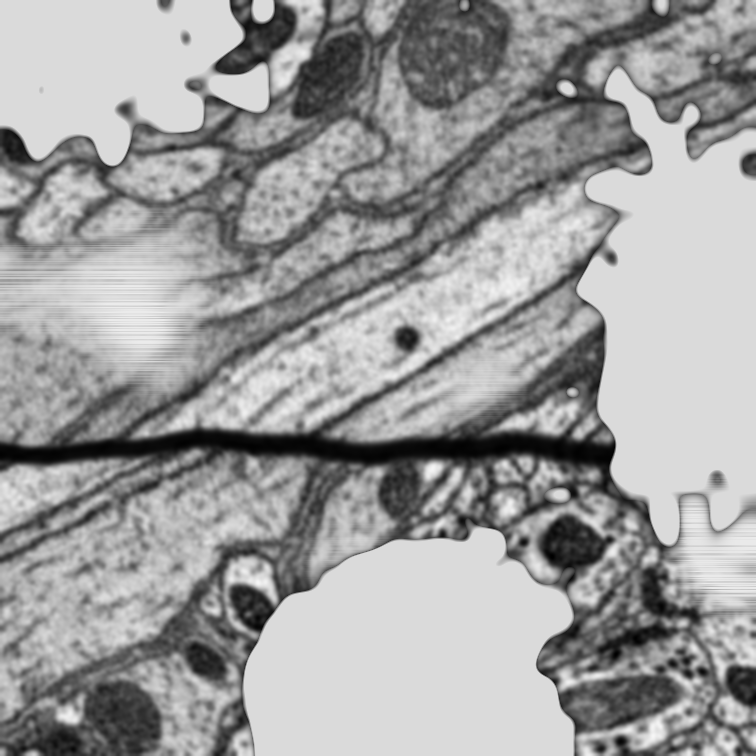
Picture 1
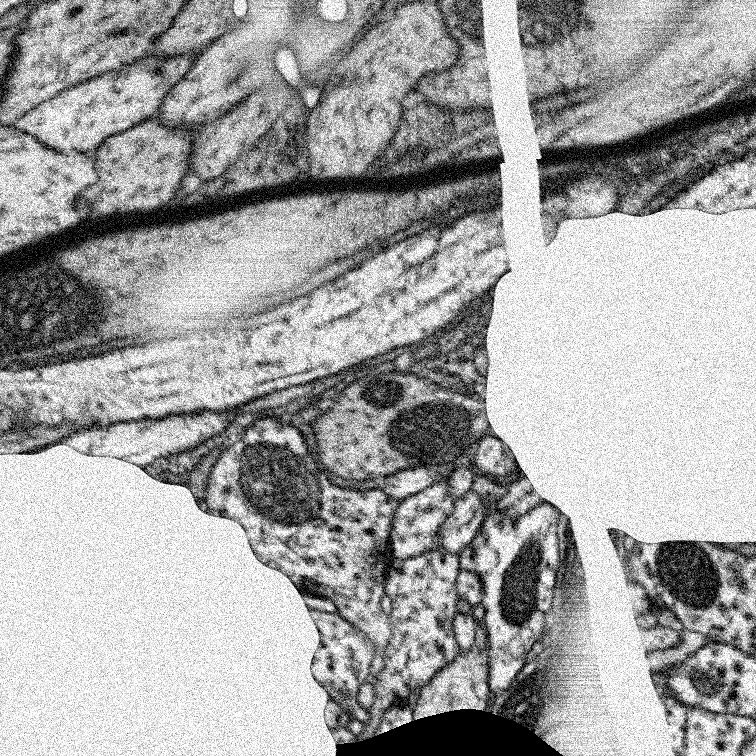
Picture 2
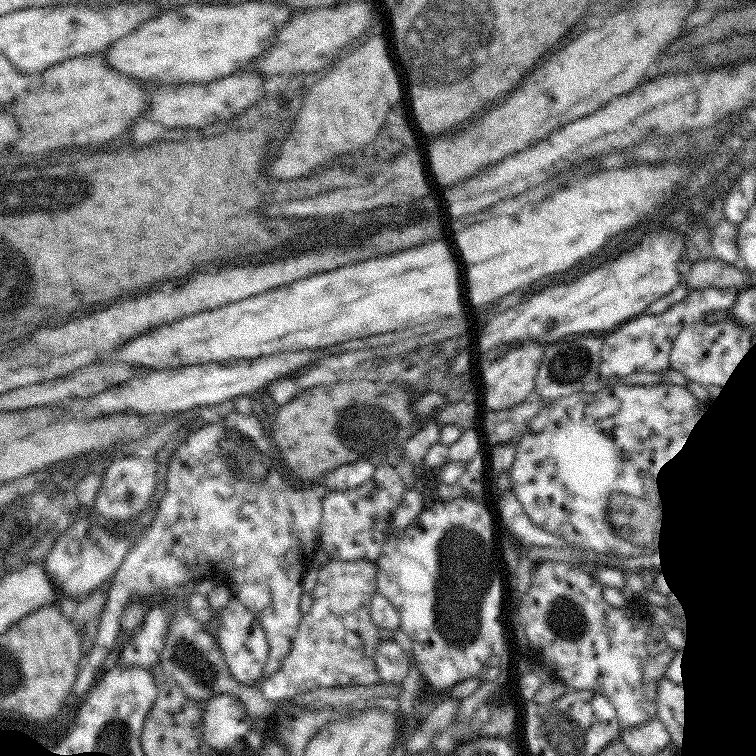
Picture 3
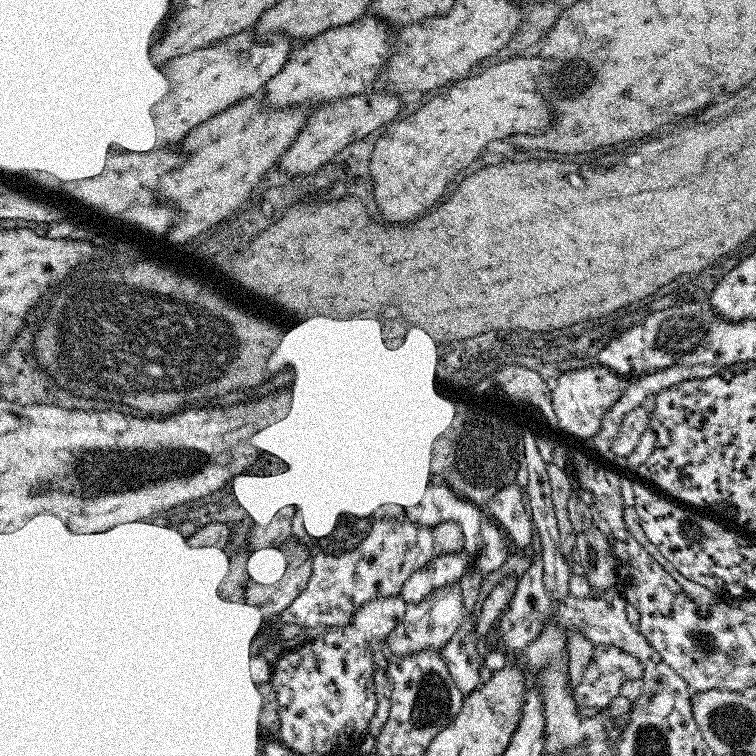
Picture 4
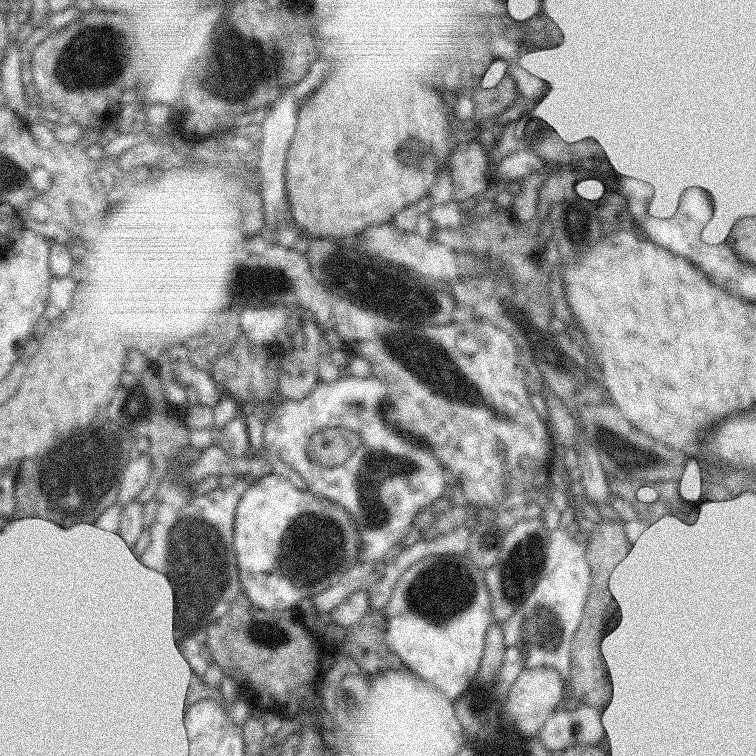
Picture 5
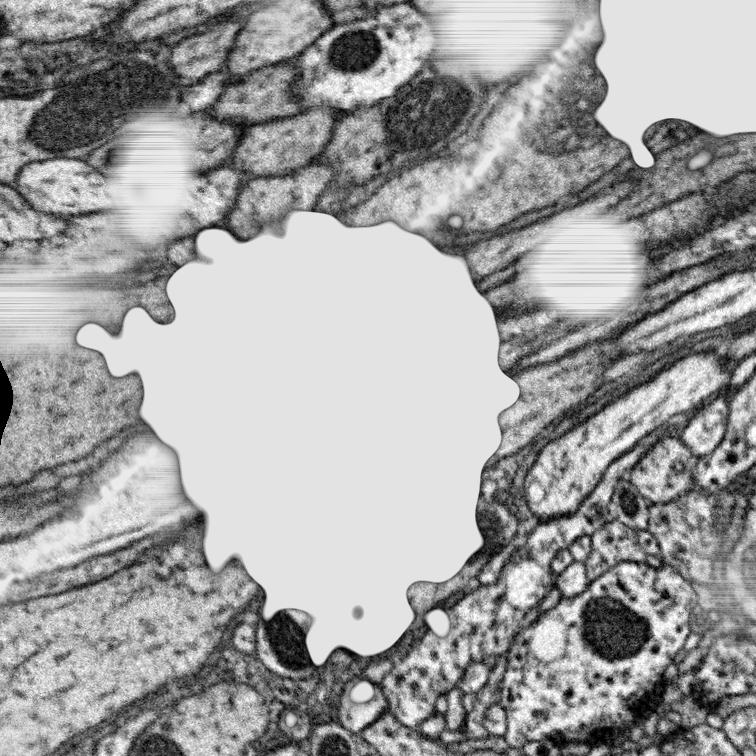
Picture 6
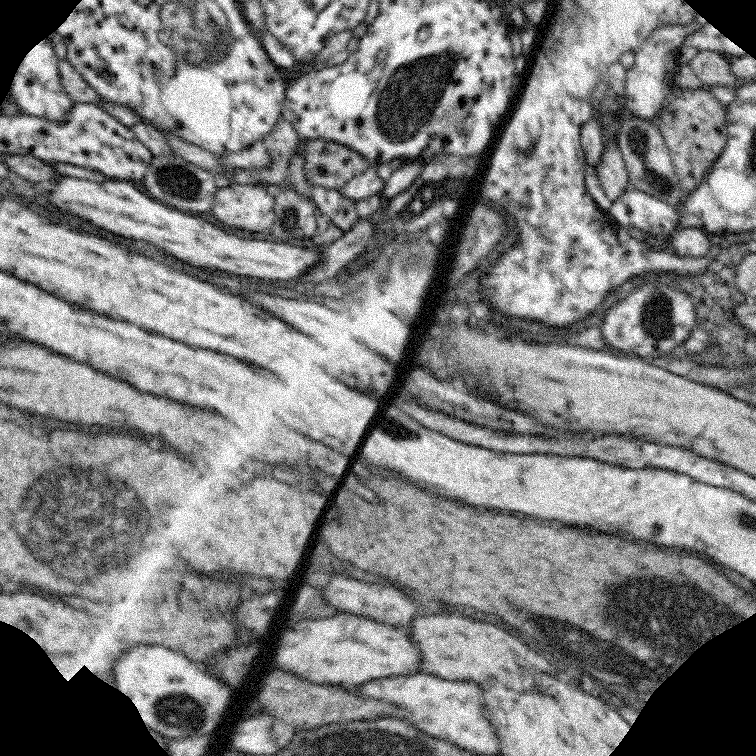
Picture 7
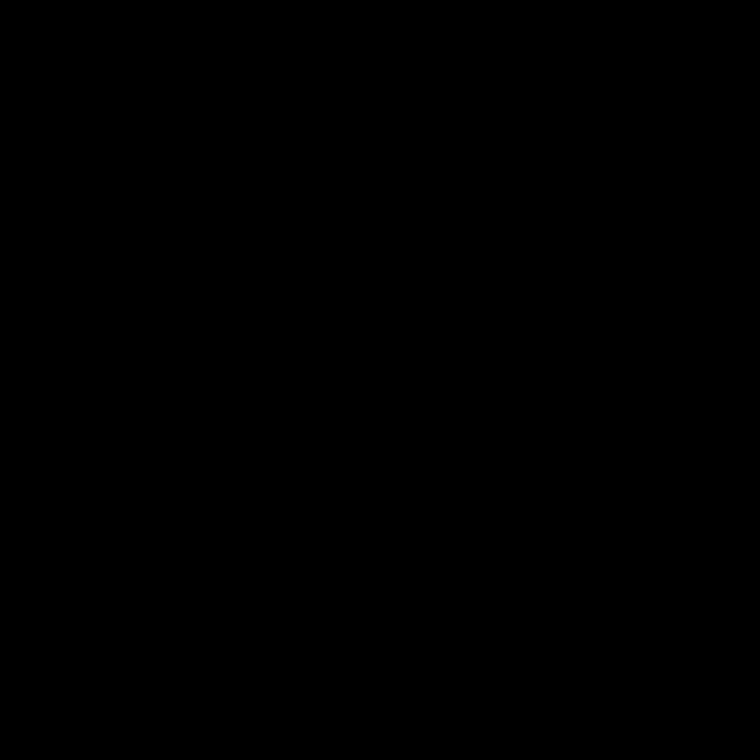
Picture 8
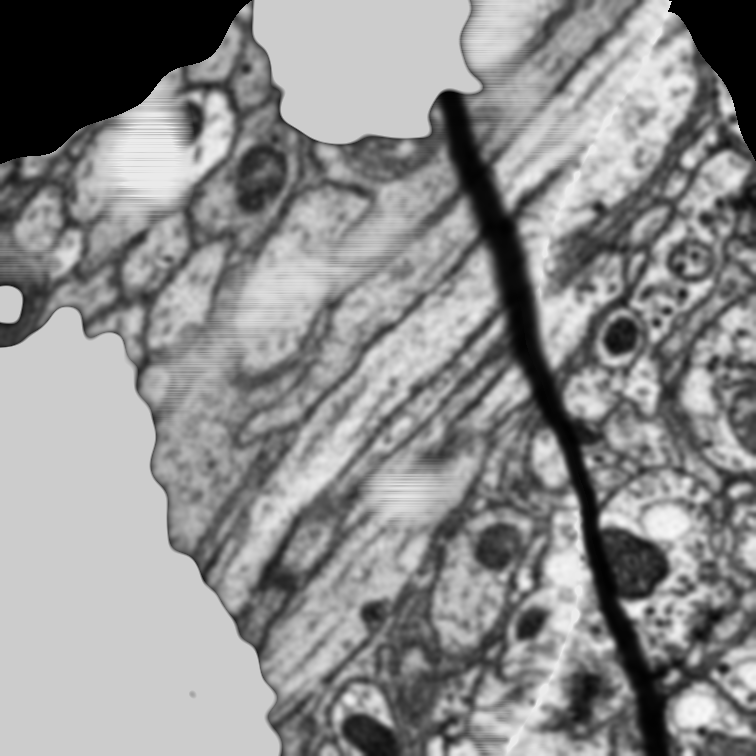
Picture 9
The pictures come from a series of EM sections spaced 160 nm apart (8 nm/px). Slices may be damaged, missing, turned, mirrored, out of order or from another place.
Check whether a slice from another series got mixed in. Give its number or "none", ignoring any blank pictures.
5

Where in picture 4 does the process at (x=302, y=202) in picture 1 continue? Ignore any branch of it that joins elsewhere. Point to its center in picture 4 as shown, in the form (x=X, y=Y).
(x=409, y=169)

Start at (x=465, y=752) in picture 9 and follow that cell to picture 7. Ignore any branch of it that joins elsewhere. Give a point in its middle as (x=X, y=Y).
(x=643, y=211)

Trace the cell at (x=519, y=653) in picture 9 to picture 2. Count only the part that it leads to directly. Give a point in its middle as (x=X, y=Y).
(x=418, y=517)

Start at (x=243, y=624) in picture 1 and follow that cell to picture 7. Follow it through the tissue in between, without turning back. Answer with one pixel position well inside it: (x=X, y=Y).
(x=658, y=317)

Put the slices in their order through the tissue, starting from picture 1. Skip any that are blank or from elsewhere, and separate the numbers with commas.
1, 6, 9, 7, 3, 2, 4

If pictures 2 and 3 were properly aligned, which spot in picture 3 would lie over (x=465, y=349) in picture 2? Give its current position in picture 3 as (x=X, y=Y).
(x=459, y=347)

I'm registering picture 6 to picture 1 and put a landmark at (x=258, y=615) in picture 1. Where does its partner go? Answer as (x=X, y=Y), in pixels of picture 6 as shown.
(x=301, y=659)

